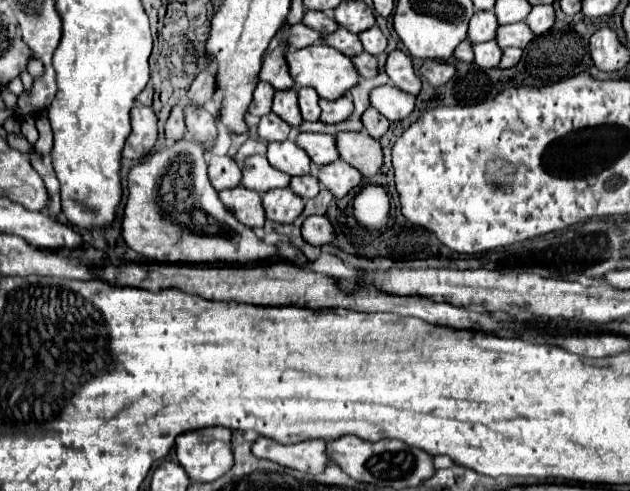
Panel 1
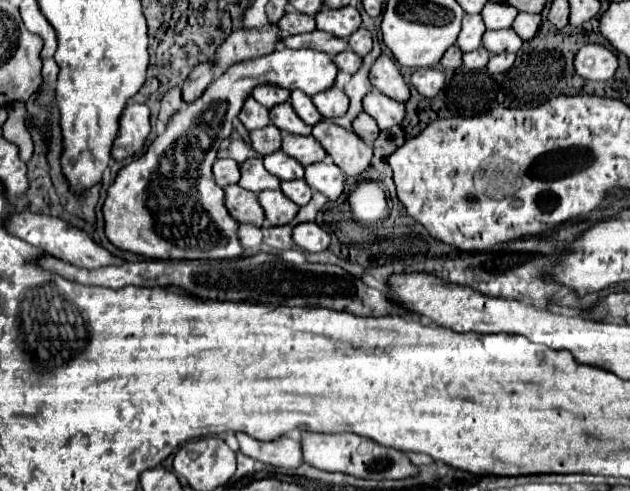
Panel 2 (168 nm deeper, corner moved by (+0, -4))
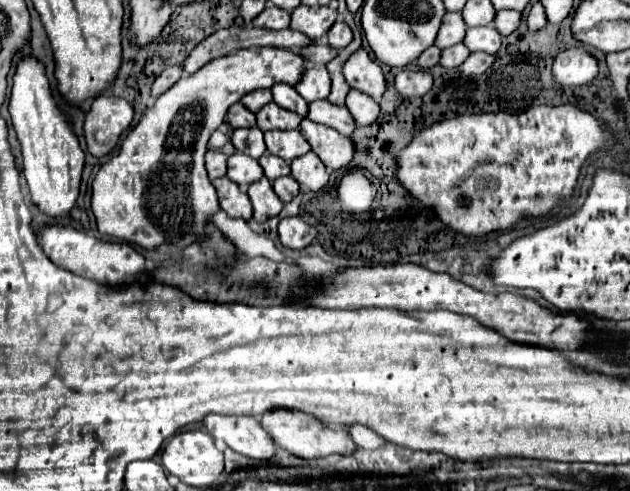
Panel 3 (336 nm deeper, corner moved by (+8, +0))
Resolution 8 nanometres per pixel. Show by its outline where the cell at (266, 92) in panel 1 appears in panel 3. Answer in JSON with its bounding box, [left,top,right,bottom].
[228,103,256,129]

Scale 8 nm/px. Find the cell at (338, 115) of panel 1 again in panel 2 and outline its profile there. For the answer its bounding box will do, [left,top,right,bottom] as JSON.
[312,87,350,119]

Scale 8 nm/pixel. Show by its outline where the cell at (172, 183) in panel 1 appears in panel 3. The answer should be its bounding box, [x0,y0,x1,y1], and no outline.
[92,49,304,249]

